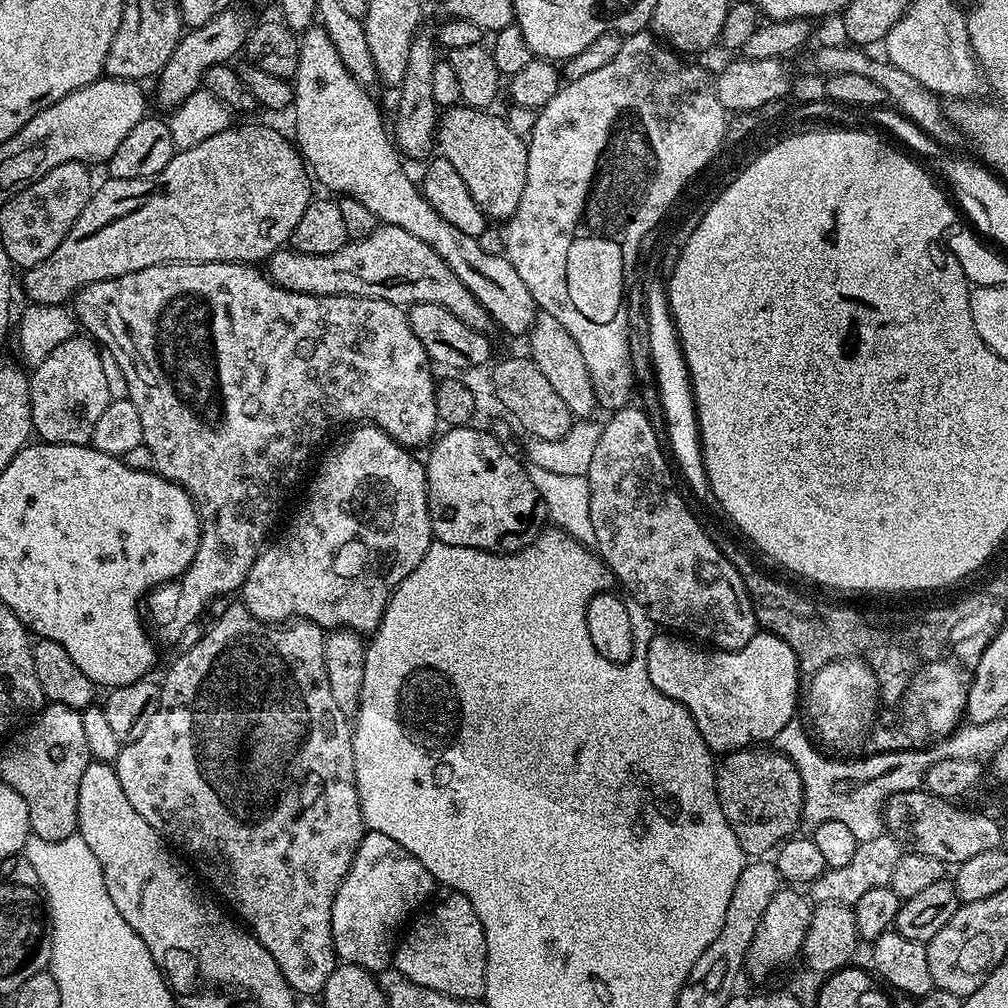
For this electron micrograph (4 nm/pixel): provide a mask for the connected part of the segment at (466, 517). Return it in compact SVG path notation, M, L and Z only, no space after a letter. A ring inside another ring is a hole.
M452 426L444 431L435 437L426 459L433 537L441 544L501 554L533 544L538 535L532 529L538 497L525 465L507 456L490 433L479 432L476 426ZM507 536L512 540L504 540Z

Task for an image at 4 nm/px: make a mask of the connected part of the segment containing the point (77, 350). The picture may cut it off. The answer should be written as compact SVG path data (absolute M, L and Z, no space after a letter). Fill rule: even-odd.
M87 335L71 336L62 346L54 346L42 363L30 372L30 410L33 433L45 444L88 444L94 434L102 410L106 410L112 399L106 390L106 373L102 371L101 349Z

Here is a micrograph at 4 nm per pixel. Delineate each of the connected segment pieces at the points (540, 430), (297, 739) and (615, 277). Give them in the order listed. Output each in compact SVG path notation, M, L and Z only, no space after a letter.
M527 355L512 356L509 360L497 359L491 365L492 368L492 392L496 395L496 400L516 419L516 424L524 432L529 432L529 437L538 440L561 439L571 430L574 423L572 411L558 398L558 394L550 387L550 382L546 382L542 370Z
M243 602L235 603L205 630L201 640L194 641L169 666L160 684L160 705L158 710L154 710L154 718L150 718L146 731L139 738L121 747L114 767L118 782L122 782L126 802L130 802L130 806L134 806L134 810L138 810L138 814L142 814L142 818L146 818L152 829L163 836L173 849L183 853L190 864L192 859L191 867L212 883L211 891L217 897L225 896L228 899L227 907L247 925L256 940L266 946L270 958L278 962L278 970L282 970L282 978L286 978L292 991L304 998L316 998L323 993L326 978L334 974L338 963L332 941L332 903L366 831L354 774L352 724L349 717L338 710L330 694L324 657L325 629L308 620L296 620L287 626L264 624L254 618L250 610L246 610Z
M651 31L633 32L625 35L620 44L620 49L609 58L605 64L592 68L589 72L581 74L577 80L565 83L546 102L544 108L536 112L536 121L530 135L527 137L528 161L526 162L526 190L522 190L522 202L518 210L503 225L505 250L503 255L518 270L522 282L526 282L526 290L534 298L537 309L540 312L550 314L562 322L564 329L570 333L570 338L578 342L578 350L582 350L582 359L586 361L586 370L590 372L590 386L593 387L594 398L601 409L615 410L629 407L634 396L634 381L632 376L630 346L627 345L627 298L624 295L622 282L624 276L628 276L632 269L625 257L630 255L640 256L642 245L645 243L644 228L656 220L656 215L661 215L661 209L666 210L665 205L672 200L685 177L691 176L696 168L704 164L704 160L712 154L720 140L722 130L729 128L728 116L724 111L722 102L718 102L716 85L713 77L708 76L704 68L696 64L687 64L687 59L681 58L671 47L665 46Z

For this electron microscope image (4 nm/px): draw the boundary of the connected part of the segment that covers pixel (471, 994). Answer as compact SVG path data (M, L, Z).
M448 894L445 900L438 900L427 910L421 911L411 921L412 929L410 924L407 931L399 937L394 948L394 966L402 974L406 974L410 982L418 982L418 986L426 986L430 990L438 990L442 994L463 1000L481 999L486 982L486 938L482 922L478 922L478 914L474 914L474 906L470 906L465 896Z

